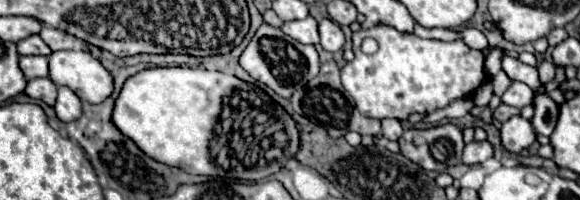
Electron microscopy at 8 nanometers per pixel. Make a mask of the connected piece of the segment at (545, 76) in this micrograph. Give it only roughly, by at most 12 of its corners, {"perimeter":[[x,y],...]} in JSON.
{"perimeter":[[552,61],[538,65],[540,81],[548,83],[556,77],[556,65]]}

